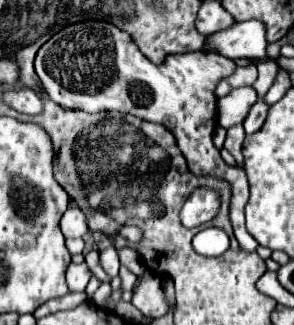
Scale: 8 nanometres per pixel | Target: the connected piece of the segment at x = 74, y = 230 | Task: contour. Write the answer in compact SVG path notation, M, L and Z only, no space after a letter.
M69 207L61 217L61 231L67 239L85 237L89 233L85 213L79 207Z

